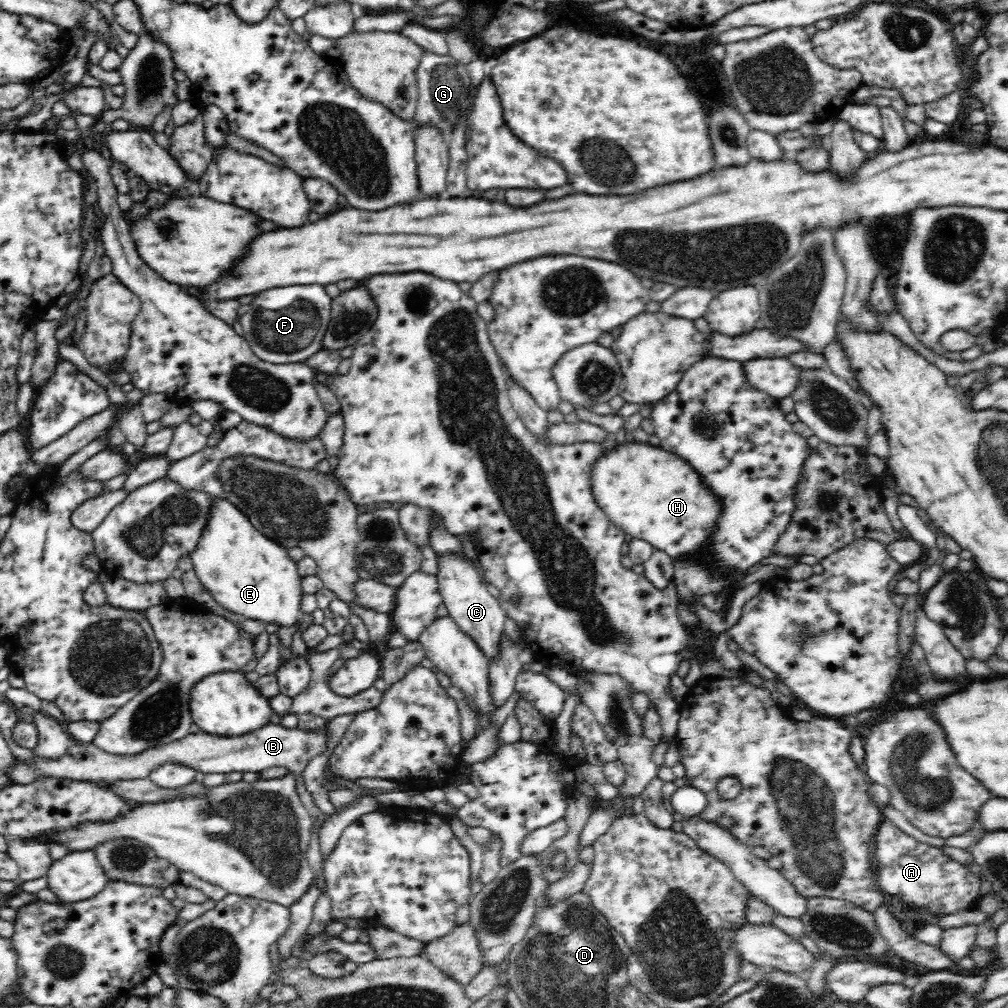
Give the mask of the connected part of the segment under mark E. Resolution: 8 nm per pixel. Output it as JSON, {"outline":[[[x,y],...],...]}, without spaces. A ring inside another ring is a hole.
{"outline":[[[212,497],[208,524],[202,530],[198,546],[189,556],[193,562],[193,570],[204,588],[226,611],[250,620],[262,621],[266,625],[276,623],[282,628],[298,625],[302,620],[303,613],[300,609],[300,600],[304,596],[304,591],[302,591],[302,585],[300,585],[301,576],[297,571],[297,562],[288,557],[287,549],[280,546],[280,543],[266,538],[260,531],[256,530],[248,517],[226,498]]]}

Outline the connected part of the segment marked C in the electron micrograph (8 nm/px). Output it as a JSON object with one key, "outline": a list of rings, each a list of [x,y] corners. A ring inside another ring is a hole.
{"outline":[[[458,553],[437,555],[438,572],[435,576],[443,603],[448,610],[448,617],[453,618],[456,625],[471,637],[480,651],[489,659],[489,664],[500,654],[500,638],[504,635],[504,624],[507,615],[500,601],[492,596],[482,583],[474,564]]]}

